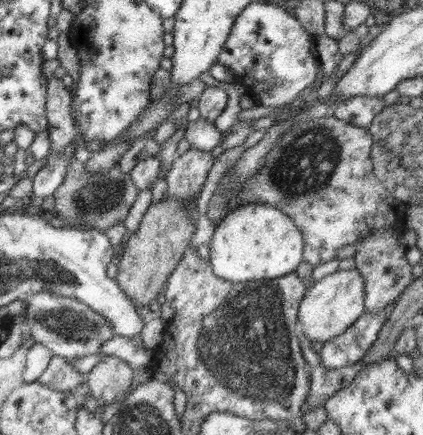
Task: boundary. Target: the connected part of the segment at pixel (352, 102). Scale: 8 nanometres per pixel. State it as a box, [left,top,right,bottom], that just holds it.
[335,96,386,127]

